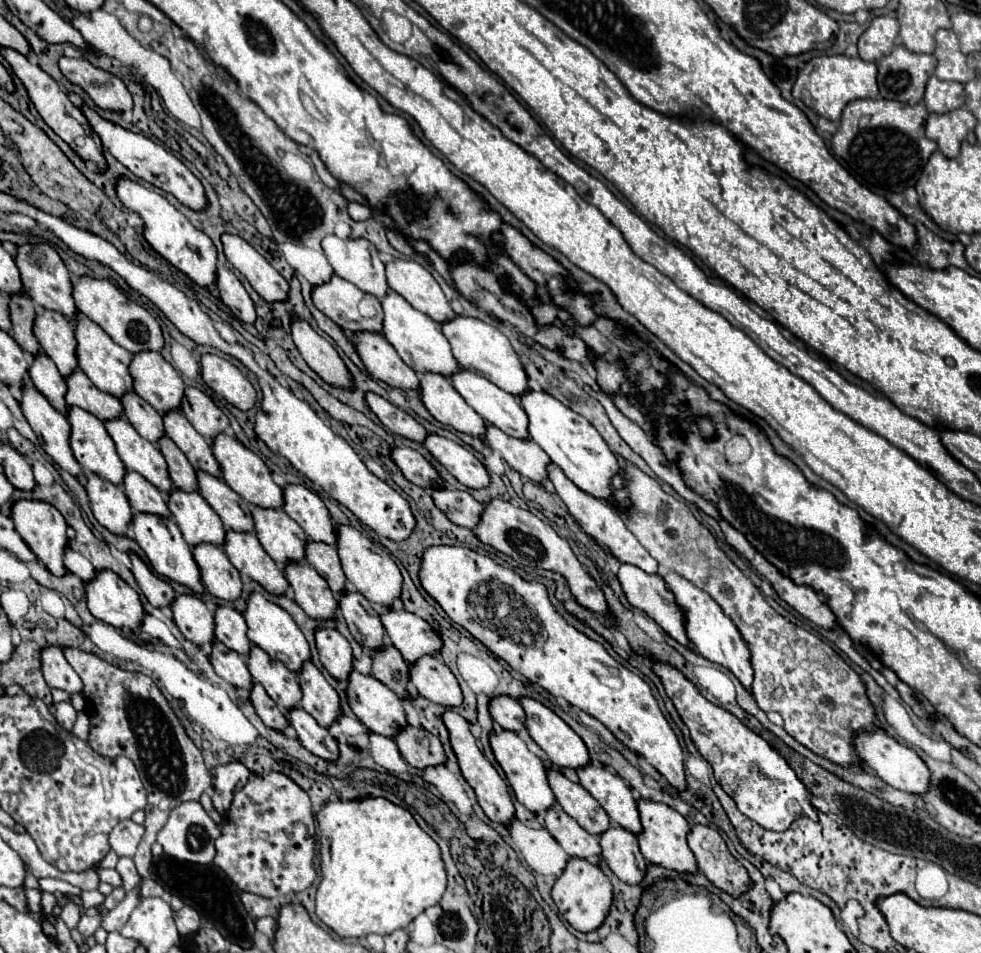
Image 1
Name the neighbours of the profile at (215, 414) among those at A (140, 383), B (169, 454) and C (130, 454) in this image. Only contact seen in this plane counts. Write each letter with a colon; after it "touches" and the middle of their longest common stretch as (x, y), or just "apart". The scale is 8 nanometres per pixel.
A: touches (183, 395)
B: apart
C: apart

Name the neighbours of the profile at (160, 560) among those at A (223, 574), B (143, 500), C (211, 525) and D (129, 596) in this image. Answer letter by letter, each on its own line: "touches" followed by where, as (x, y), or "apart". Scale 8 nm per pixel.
A: touches (198, 569)
B: touches (151, 513)
C: touches (180, 531)
D: apart

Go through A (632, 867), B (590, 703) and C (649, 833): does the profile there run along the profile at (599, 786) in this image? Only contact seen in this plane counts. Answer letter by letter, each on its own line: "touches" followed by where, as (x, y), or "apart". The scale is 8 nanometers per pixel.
A: touches (625, 828)
B: apart
C: touches (639, 818)

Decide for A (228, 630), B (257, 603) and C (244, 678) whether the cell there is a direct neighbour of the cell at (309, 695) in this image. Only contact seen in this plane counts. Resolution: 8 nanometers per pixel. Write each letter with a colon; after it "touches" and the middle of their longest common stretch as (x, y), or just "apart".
A: apart
B: touches (301, 665)
C: apart

